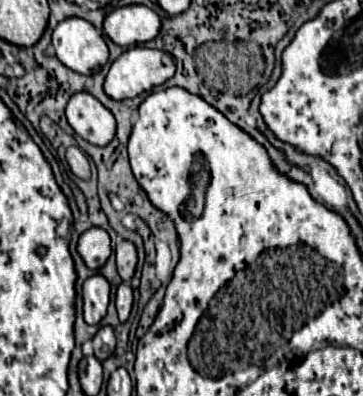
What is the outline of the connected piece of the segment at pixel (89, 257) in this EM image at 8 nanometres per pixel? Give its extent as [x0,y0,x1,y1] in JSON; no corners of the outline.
[77,227,111,271]

